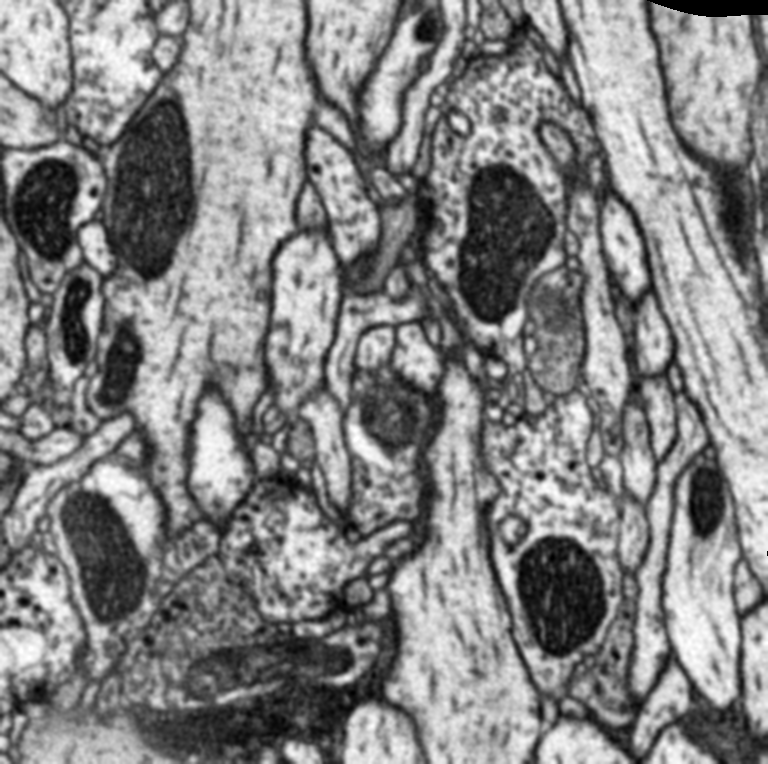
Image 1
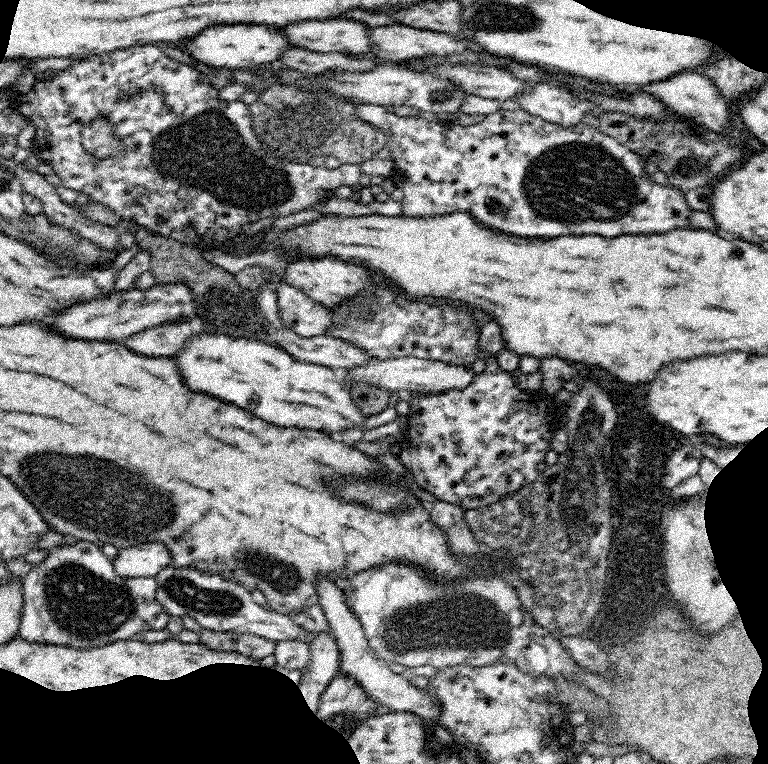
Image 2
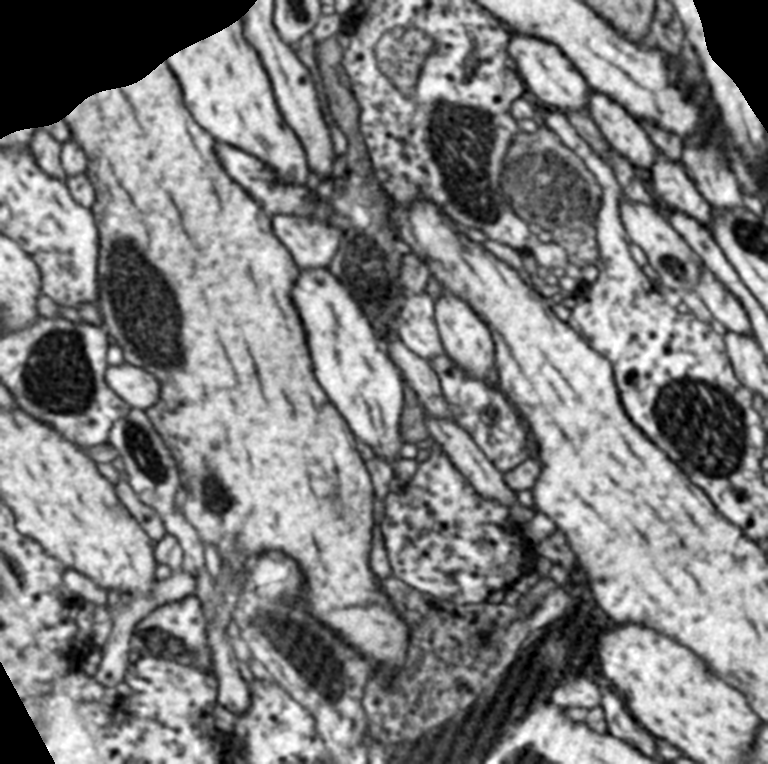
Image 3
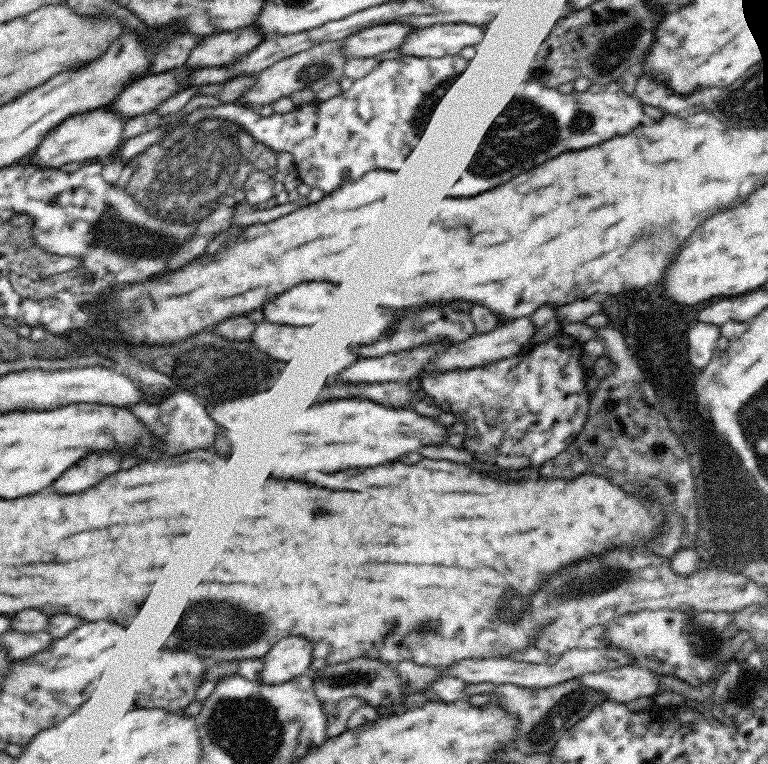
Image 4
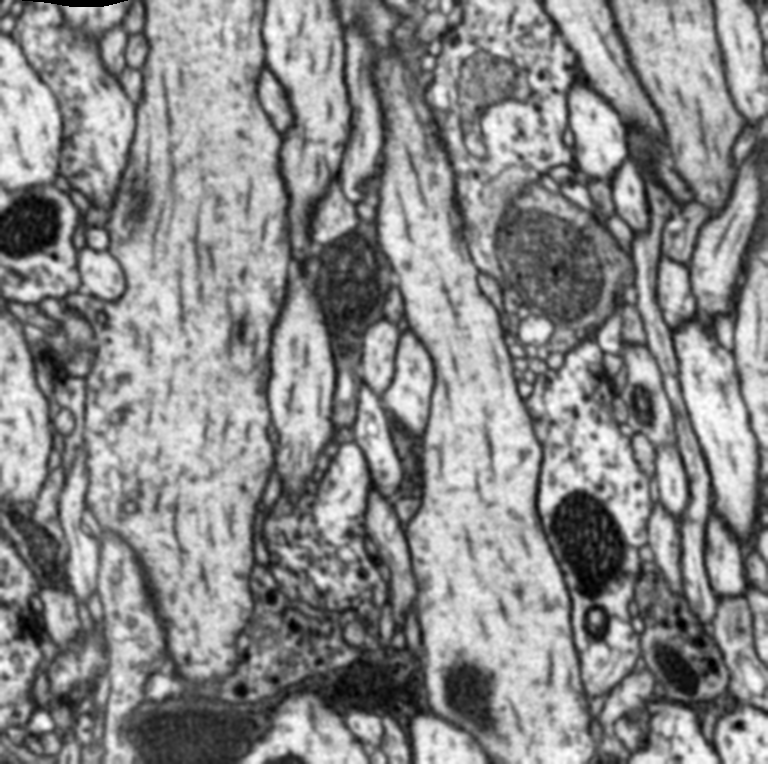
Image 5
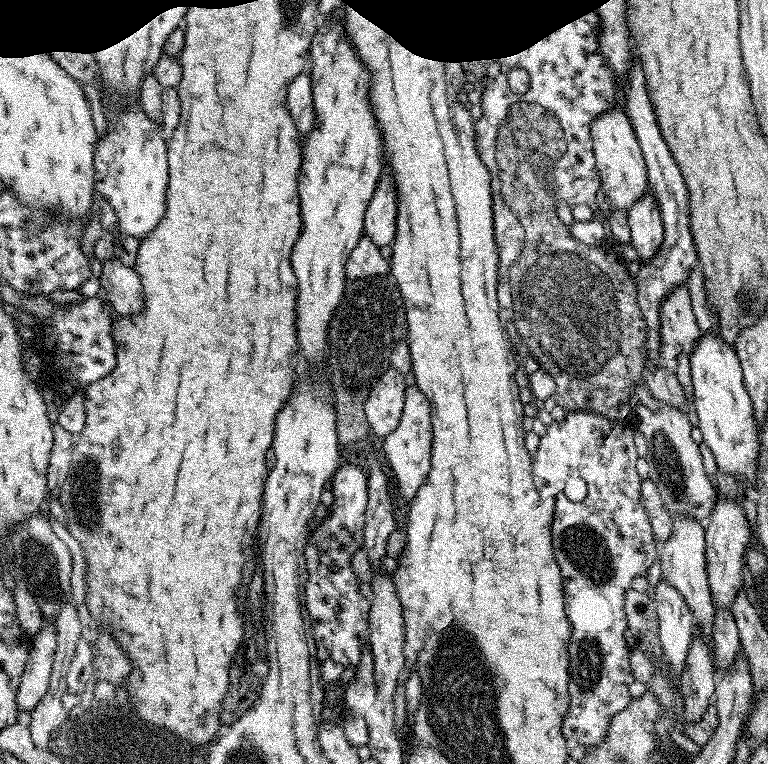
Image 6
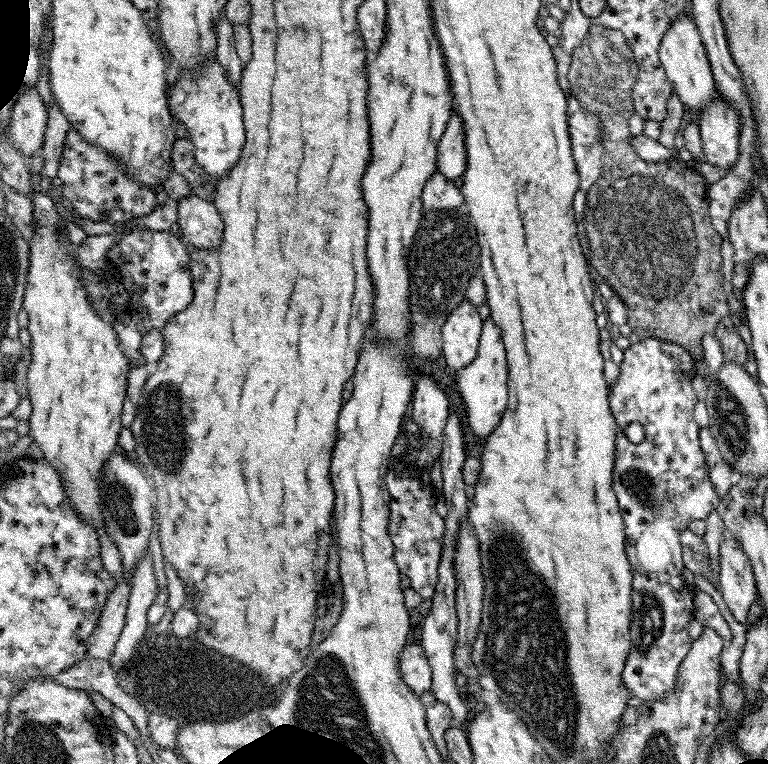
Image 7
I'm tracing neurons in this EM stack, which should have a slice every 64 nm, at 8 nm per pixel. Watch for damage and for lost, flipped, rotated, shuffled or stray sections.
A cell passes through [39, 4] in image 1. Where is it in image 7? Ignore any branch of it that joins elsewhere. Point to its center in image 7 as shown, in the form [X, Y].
[108, 77]

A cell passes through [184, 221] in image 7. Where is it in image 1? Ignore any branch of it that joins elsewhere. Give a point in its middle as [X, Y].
[99, 250]

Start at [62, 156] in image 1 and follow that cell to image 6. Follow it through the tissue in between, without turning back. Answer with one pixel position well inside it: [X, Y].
[38, 250]

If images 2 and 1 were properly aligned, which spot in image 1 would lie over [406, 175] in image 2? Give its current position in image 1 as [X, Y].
[531, 425]

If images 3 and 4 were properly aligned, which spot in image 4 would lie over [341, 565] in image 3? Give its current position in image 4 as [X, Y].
[505, 519]

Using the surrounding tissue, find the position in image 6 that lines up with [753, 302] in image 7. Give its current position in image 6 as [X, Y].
[696, 360]

